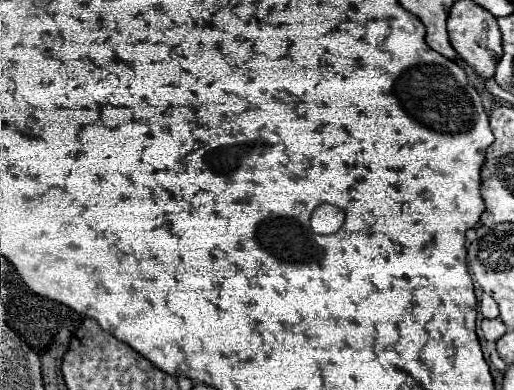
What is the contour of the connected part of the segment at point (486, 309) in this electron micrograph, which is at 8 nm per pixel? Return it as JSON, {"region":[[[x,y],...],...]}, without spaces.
{"region":[[[482,295],[482,301],[480,301],[480,311],[486,319],[494,319],[498,317],[498,305],[496,301],[490,297],[490,295]]]}

